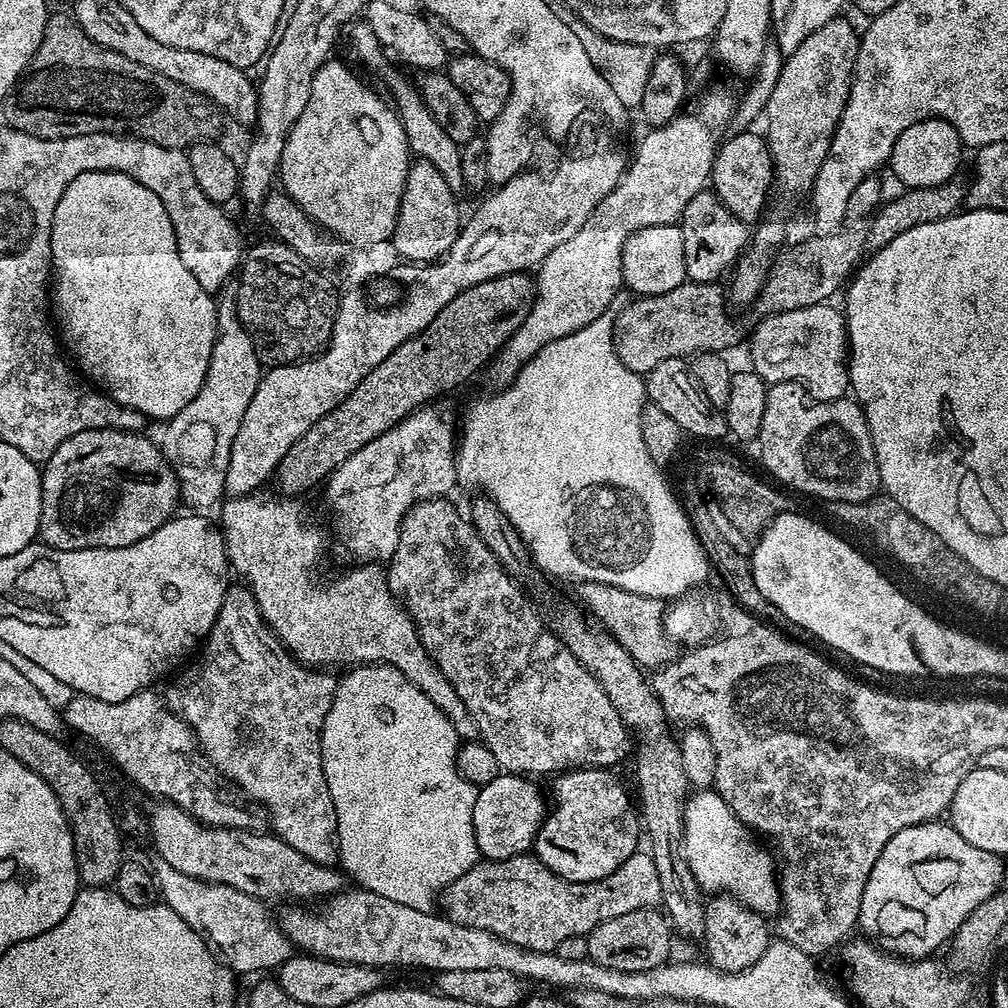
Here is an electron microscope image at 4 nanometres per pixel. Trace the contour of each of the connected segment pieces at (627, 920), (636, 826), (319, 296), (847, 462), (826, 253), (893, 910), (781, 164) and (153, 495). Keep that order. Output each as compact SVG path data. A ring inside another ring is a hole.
M639 908L630 910L630 914L622 914L619 918L610 918L594 926L594 930L588 933L587 937L588 959L596 962L598 966L626 972L650 970L665 963L669 959L668 947L673 940L665 913L656 908Z
M598 768L595 770L569 770L566 772L559 773L559 775L557 775L555 779L553 779L556 780L552 784L552 792L554 795L556 795L556 805L554 805L553 808L551 805L550 811L544 817L544 825L541 826L540 829L538 830L538 834L536 835L536 842L534 845L534 855L536 859L541 860L543 864L546 867L548 867L549 870L551 870L554 874L558 874L560 877L563 878L563 880L569 880L570 882L594 882L595 880L605 880L610 874L614 874L614 870L618 870L618 866L622 866L622 862L626 862L626 858L630 858L634 853L636 853L636 851L638 851L639 844L636 843L638 843L639 840L641 843L642 840L642 824L641 821L638 819L638 812L637 809L634 807L633 797L630 795L630 792L629 792L630 797L628 797L628 792L626 789L624 789L623 782L620 781L619 778L616 777L614 773L615 771L609 770L607 768Z
M268 238L265 244L256 244L249 252L247 249L238 269L238 280L239 276L240 286L234 292L236 313L254 342L261 365L299 364L301 360L319 356L328 347L336 321L338 292L332 289L321 269L312 267L279 240Z
M787 380L781 384L773 384L769 387L768 397L766 398L766 410L762 414L762 426L760 427L760 435L758 437L758 445L760 444L760 460L764 463L764 468L776 480L781 480L788 488L797 488L800 492L805 492L808 496L817 496L820 500L832 500L836 504L860 504L864 500L871 500L873 496L881 491L880 475L878 474L878 462L874 454L874 442L872 435L868 429L868 423L864 417L864 411L860 409L860 405L855 399L845 398L842 400L816 400L808 395L800 384L796 384L793 380Z
M844 226L828 235L812 234L809 240L804 240L793 248L785 247L768 269L768 281L764 283L754 305L757 317L773 316L775 312L831 301L831 296L839 288L841 291L855 273L865 255L867 243L868 233L863 227Z
M929 822L915 824L906 830L898 830L890 842L878 854L878 862L874 862L874 870L870 870L870 878L866 878L866 890L862 890L862 904L858 928L877 948L893 956L905 958L928 958L935 948L949 943L955 936L958 926L970 918L970 910L978 910L986 898L1001 891L1004 880L1005 861L1001 857L990 854L990 850L978 850L978 846L970 846L958 830L954 830L948 822Z
M837 18L826 22L794 50L783 61L778 82L775 83L774 92L770 96L769 104L765 106L763 115L768 120L768 152L772 156L772 175L774 188L781 192L788 200L796 200L800 195L811 193L812 182L816 179L818 170L822 170L822 162L830 150L832 135L836 132L838 122L842 118L842 110L848 101L852 75L856 69L856 59L860 49L861 33L845 18Z
M117 428L82 430L66 438L66 442L62 442L62 446L58 446L58 450L43 461L40 481L42 518L39 539L50 548L71 552L134 546L134 542L142 542L146 534L154 534L158 526L171 520L177 511L176 503L179 505L182 500L176 472L168 465L161 445L147 440L140 432L123 432Z

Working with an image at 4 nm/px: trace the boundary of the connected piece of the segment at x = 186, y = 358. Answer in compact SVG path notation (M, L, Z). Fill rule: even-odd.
M121 172L78 174L78 178L74 178L74 182L70 182L70 186L66 186L62 198L58 198L58 206L54 210L52 229L50 230L50 250L52 251L50 308L54 313L54 324L58 329L59 339L66 349L67 355L74 361L75 367L85 377L88 375L97 384L93 385L97 389L103 390L115 404L134 410L149 421L167 422L175 418L182 410L186 410L186 406L190 406L190 402L194 402L198 390L202 390L202 382L206 382L206 370L210 366L214 342L218 335L217 301L214 299L213 293L203 289L199 285L198 278L194 278L194 274L190 274L190 270L186 270L186 265L178 254L174 226L170 222L170 214L166 214L166 206L162 202L162 198L158 198L158 194L154 194L154 190L146 190L146 186L142 186L140 182Z

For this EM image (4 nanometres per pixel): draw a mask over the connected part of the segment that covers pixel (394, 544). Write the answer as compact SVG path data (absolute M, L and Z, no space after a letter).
M425 406L407 416L386 434L374 438L362 450L350 454L342 466L338 466L328 477L322 491L328 499L328 508L336 512L336 532L344 543L344 548L356 562L388 562L398 550L398 538L406 514L415 504L423 500L439 500L449 495L448 491L457 487L456 453L458 432L452 429L452 416L439 412L436 406Z

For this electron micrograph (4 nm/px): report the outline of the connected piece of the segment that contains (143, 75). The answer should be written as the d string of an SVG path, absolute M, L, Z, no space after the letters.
M53 15L48 21L42 42L38 46L38 50L34 54L34 58L28 63L28 68L24 71L23 76L16 81L16 85L10 89L8 96L2 101L4 108L4 120L9 129L14 132L25 132L31 136L37 136L43 140L61 140L62 138L70 138L71 136L85 136L86 134L110 134L111 136L134 136L137 140L149 140L158 146L166 146L167 148L187 149L189 146L199 144L201 142L211 141L216 138L220 132L220 120L222 121L222 113L211 100L205 100L203 96L199 96L194 90L190 90L186 86L182 86L178 82L173 82L170 78L165 78L163 74L154 74L154 70L146 70L146 66L138 66L138 62L130 62L130 58L122 58L122 54L118 54L114 50L106 50L102 46L98 46L98 42L94 42L90 37L76 25L75 19L69 18L67 15Z

